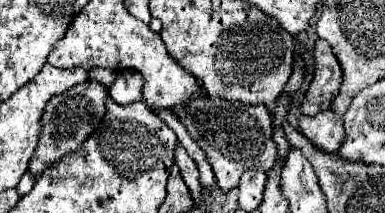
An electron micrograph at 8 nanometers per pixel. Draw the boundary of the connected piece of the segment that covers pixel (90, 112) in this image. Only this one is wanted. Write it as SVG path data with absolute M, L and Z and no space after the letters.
M88 81L88 83L76 85L68 91L64 91L62 95L56 95L50 99L50 103L46 105L44 117L42 117L40 143L38 143L38 149L34 151L34 157L28 167L32 175L38 177L42 173L42 169L60 161L60 157L64 157L66 153L78 151L82 147L84 139L88 139L88 135L98 127L102 115L106 113L106 107L104 107L106 95L108 95L108 89L102 83Z

